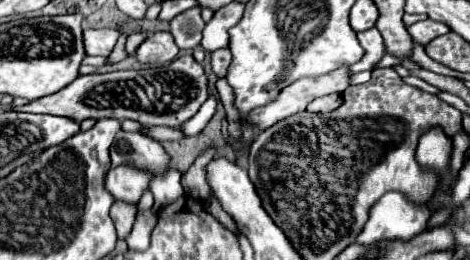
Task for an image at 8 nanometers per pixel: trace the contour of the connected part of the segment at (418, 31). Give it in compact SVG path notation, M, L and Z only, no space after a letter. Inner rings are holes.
M426 18L422 22L416 22L408 28L408 34L412 36L412 40L416 40L420 44L428 44L436 36L442 36L442 34L448 34L448 32L450 32L450 28L446 28L446 24L430 20L430 18Z

